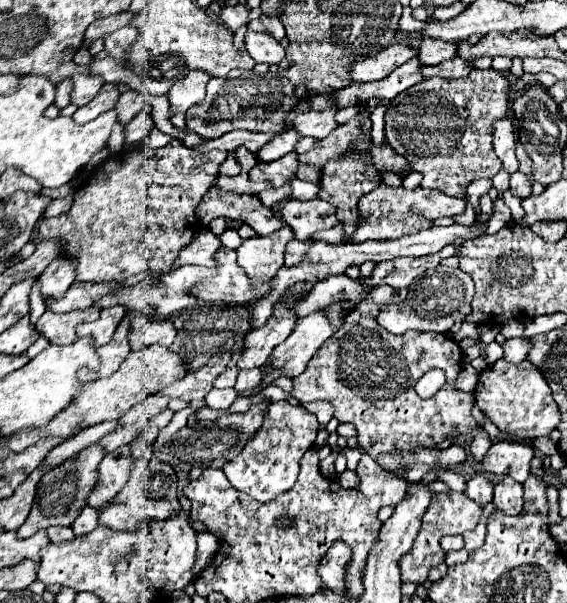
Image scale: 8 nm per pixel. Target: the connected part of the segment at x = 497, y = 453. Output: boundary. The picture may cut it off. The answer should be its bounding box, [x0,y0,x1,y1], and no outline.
[480,441,534,483]

